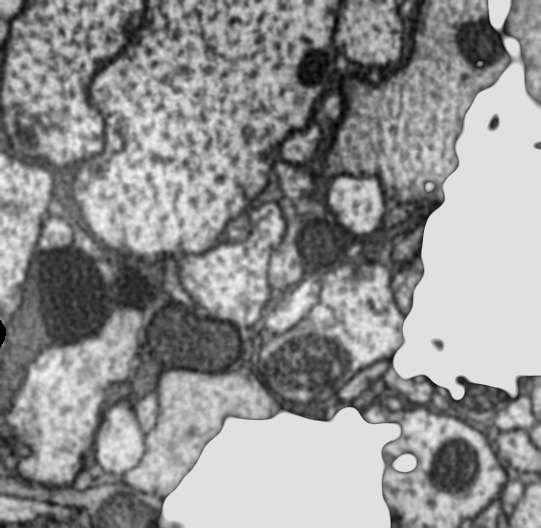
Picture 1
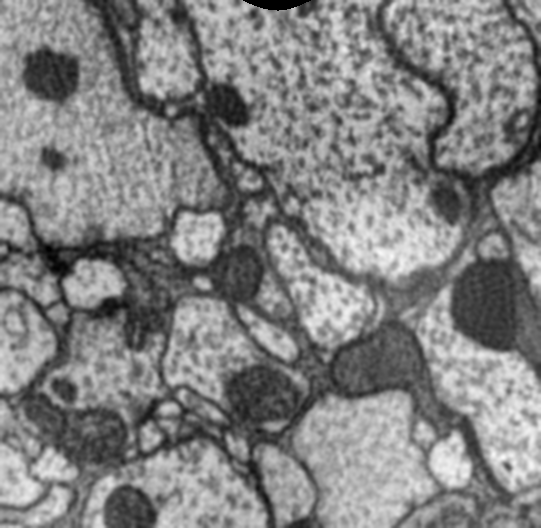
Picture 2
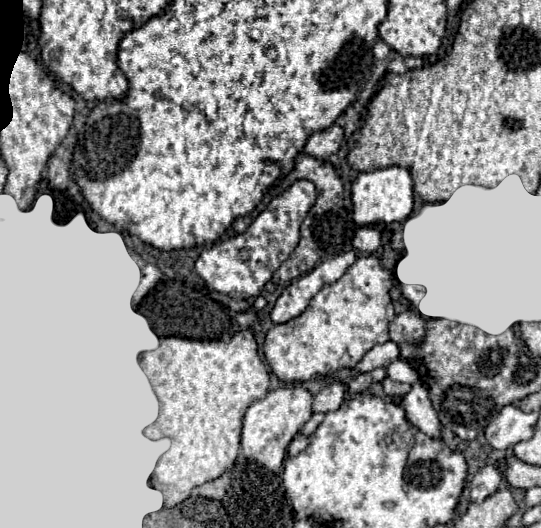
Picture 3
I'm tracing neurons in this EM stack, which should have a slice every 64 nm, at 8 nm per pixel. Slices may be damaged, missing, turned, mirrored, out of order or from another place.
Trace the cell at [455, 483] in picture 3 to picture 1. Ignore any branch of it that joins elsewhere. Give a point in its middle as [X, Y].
[433, 471]

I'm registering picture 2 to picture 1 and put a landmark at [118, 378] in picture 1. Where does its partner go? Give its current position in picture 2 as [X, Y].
[448, 389]

